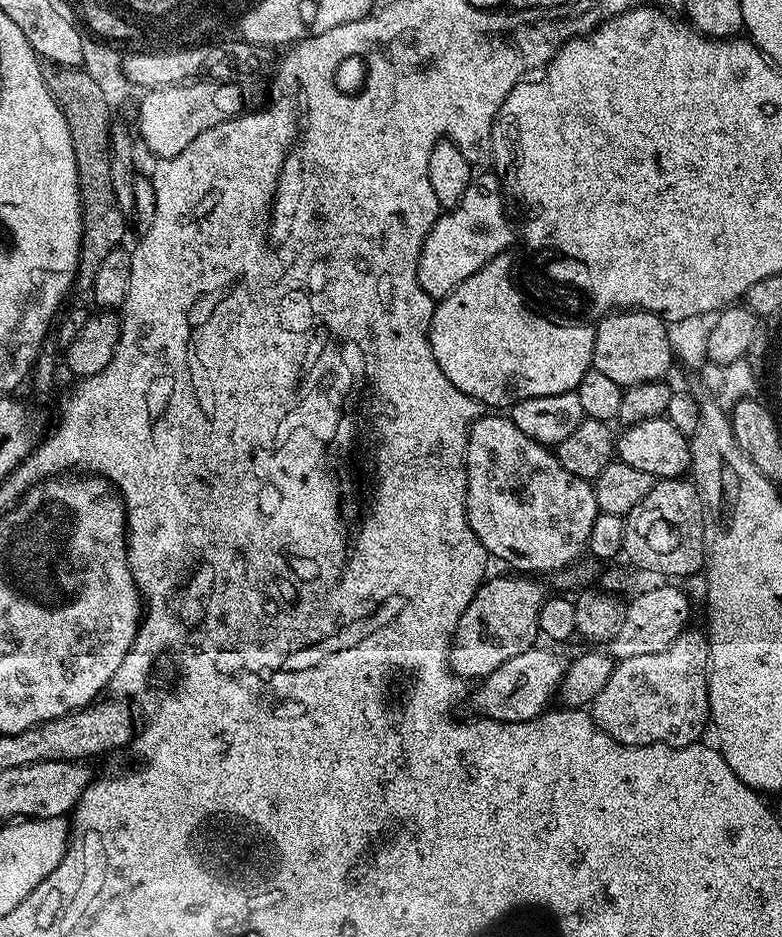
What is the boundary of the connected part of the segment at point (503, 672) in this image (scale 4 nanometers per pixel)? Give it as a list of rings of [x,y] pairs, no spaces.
[[[534,646],[510,662],[502,662],[498,670],[479,681],[476,704],[481,713],[502,724],[517,724],[523,720],[535,720],[549,707],[552,695],[558,692],[566,671],[565,661],[560,661],[548,648]]]

